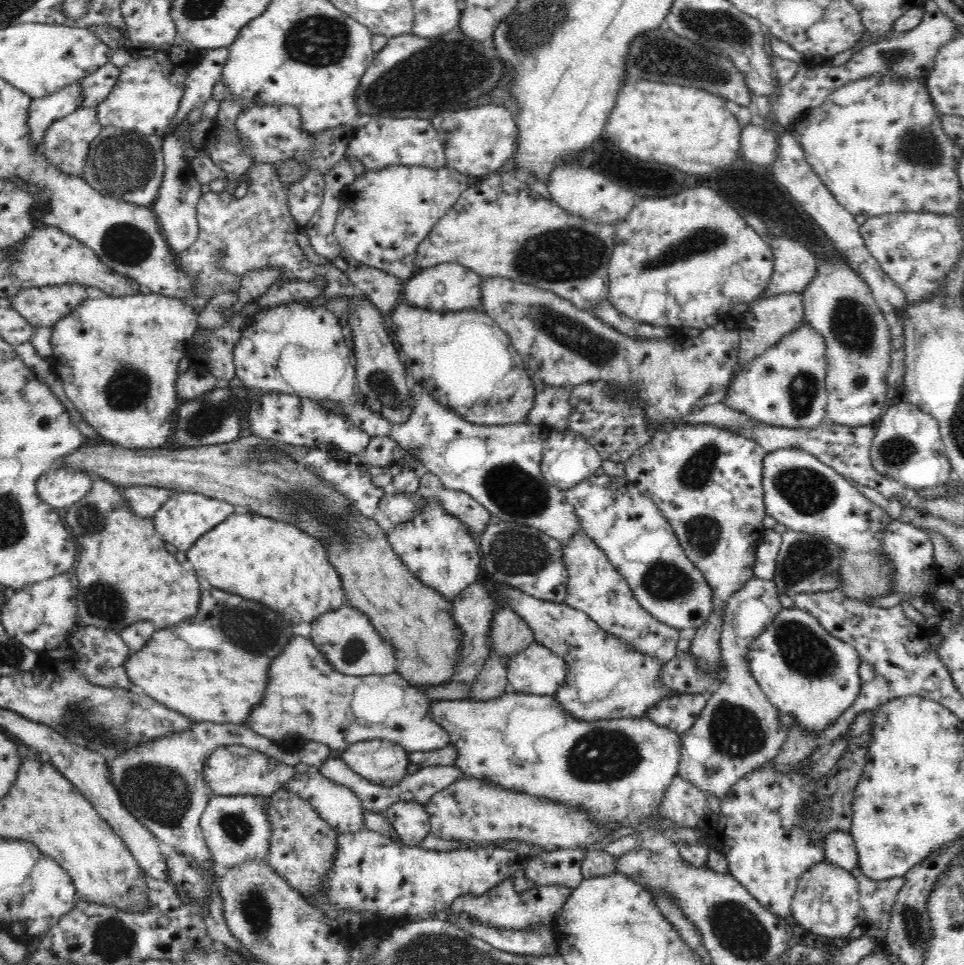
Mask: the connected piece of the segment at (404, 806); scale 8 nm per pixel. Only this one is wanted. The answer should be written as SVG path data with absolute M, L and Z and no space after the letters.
M396 802L385 810L384 815L394 827L396 840L406 846L418 846L431 832L430 817L425 805L417 802Z

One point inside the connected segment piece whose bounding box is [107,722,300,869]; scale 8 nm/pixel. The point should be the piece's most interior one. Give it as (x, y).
(161, 783)

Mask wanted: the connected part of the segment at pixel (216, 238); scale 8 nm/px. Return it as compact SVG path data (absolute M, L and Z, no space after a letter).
M252 163L252 166L247 170L250 184L247 186L247 193L244 198L236 199L236 196L228 193L226 189L224 189L222 192L213 192L209 191L203 194L202 198L200 198L200 202L198 202L197 207L197 221L199 224L199 233L196 239L196 242L192 244L192 246L188 246L186 250L183 250L180 252L179 258L180 258L180 265L181 269L185 272L185 274L191 274L193 276L193 288L195 288L195 292L197 292L197 296L202 296L202 298L206 298L206 300L210 300L214 294L220 294L220 292L233 292L234 294L238 294L238 290L240 290L240 286L242 284L240 283L240 280L242 280L242 276L246 274L246 272L254 272L254 270L264 270L264 268L279 268L282 270L281 272L281 282L294 282L294 280L303 280L303 282L310 283L313 281L318 282L319 286L319 298L317 301L319 301L323 306L325 306L328 310L331 310L335 316L338 317L338 320L340 321L340 326L342 326L345 330L346 335L346 346L349 347L351 350L351 360L354 362L354 335L352 335L352 331L350 331L350 327L348 327L348 301L350 298L365 298L366 300L369 300L368 296L366 296L366 292L360 290L357 286L354 286L352 284L352 281L342 272L342 270L338 269L332 262L328 262L325 265L316 265L310 260L306 259L306 255L304 255L304 252L300 249L300 246L298 245L298 242L296 241L296 234L299 233L301 230L301 227L297 224L295 218L290 214L289 208L288 208L288 195L287 195L287 187L280 181L280 178L278 177L278 173L276 173L276 168L271 166L271 164L260 164L260 163Z

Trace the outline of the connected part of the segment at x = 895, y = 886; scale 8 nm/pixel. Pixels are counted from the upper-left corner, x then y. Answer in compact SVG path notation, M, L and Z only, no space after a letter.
M859 866L853 868L849 873L856 878L859 887L860 911L857 917L858 926L860 926L864 935L872 937L874 940L878 941L878 943L882 944L890 926L891 910L906 880L904 877L872 880L862 874Z

